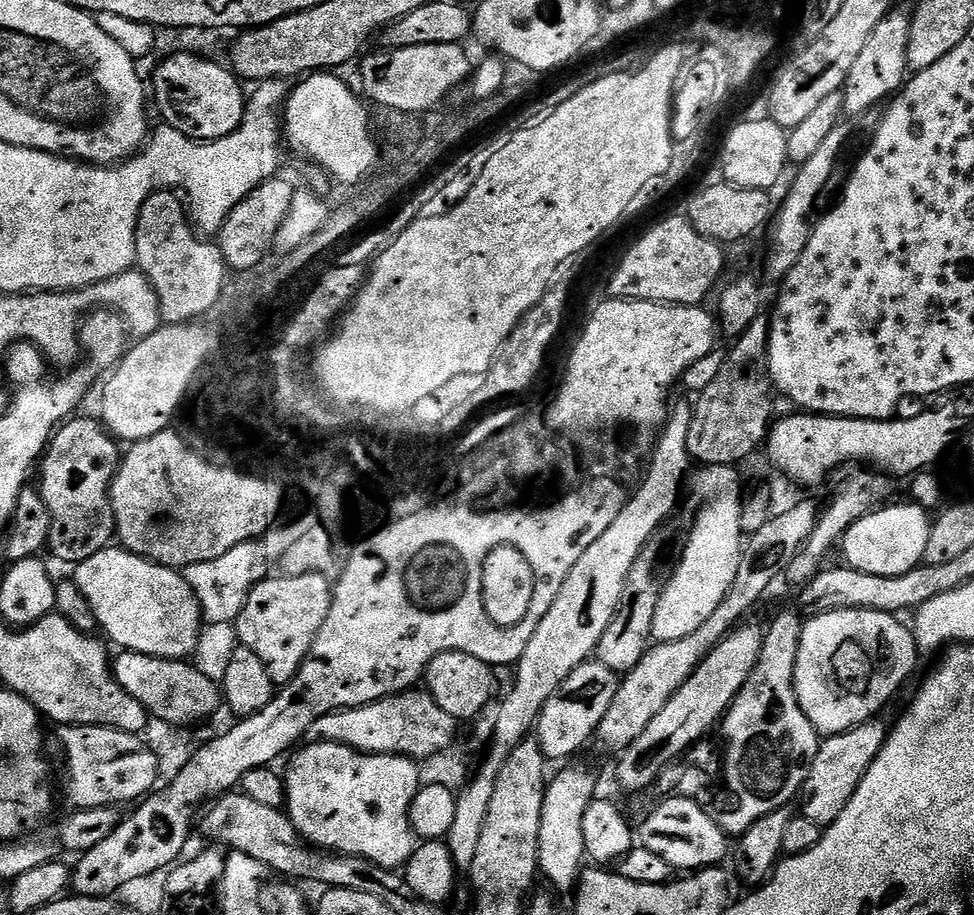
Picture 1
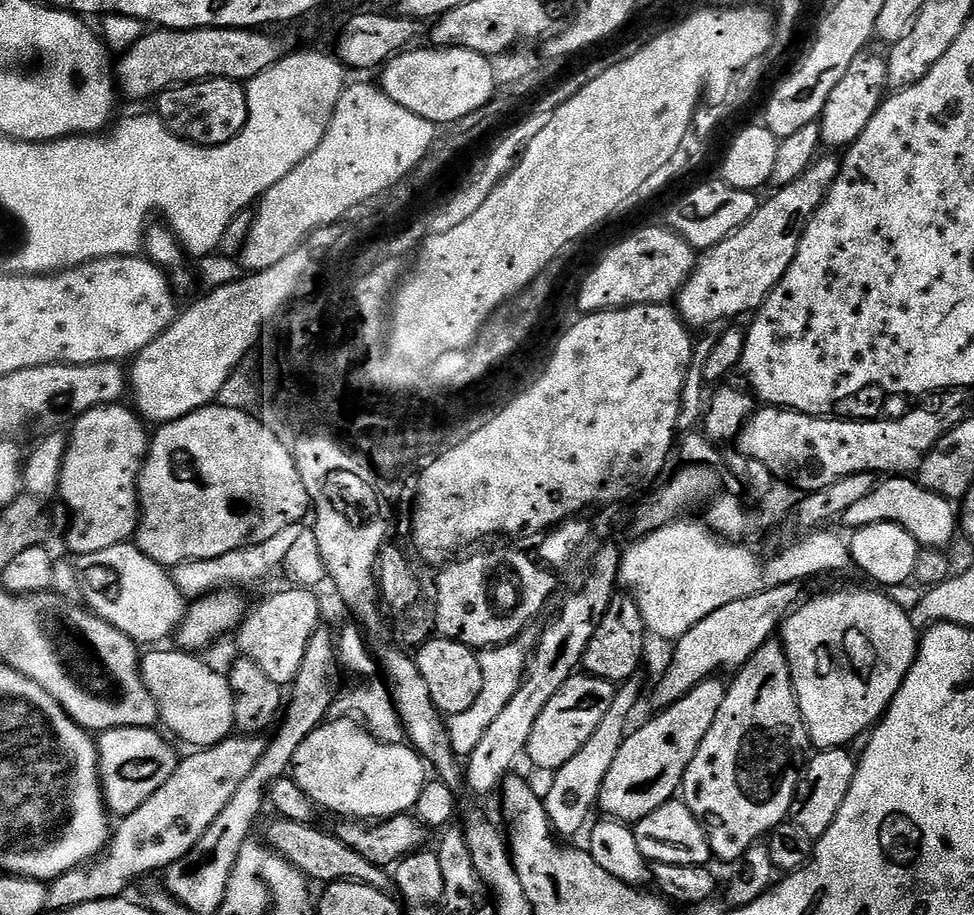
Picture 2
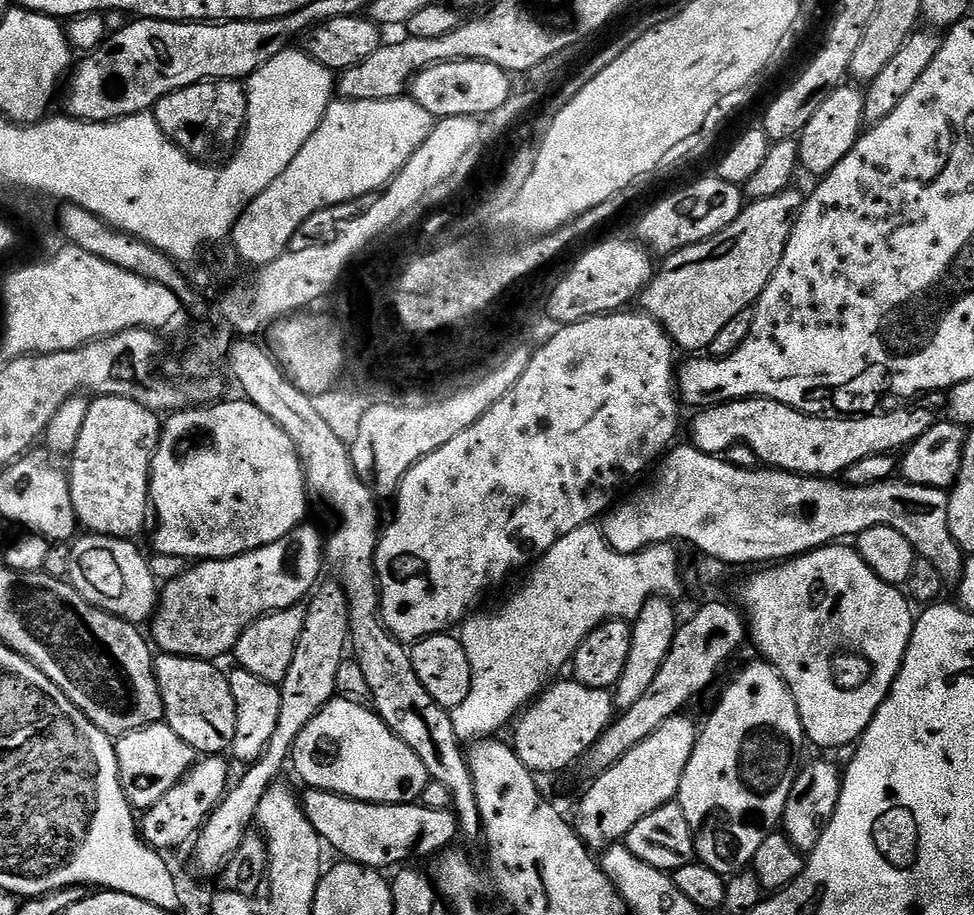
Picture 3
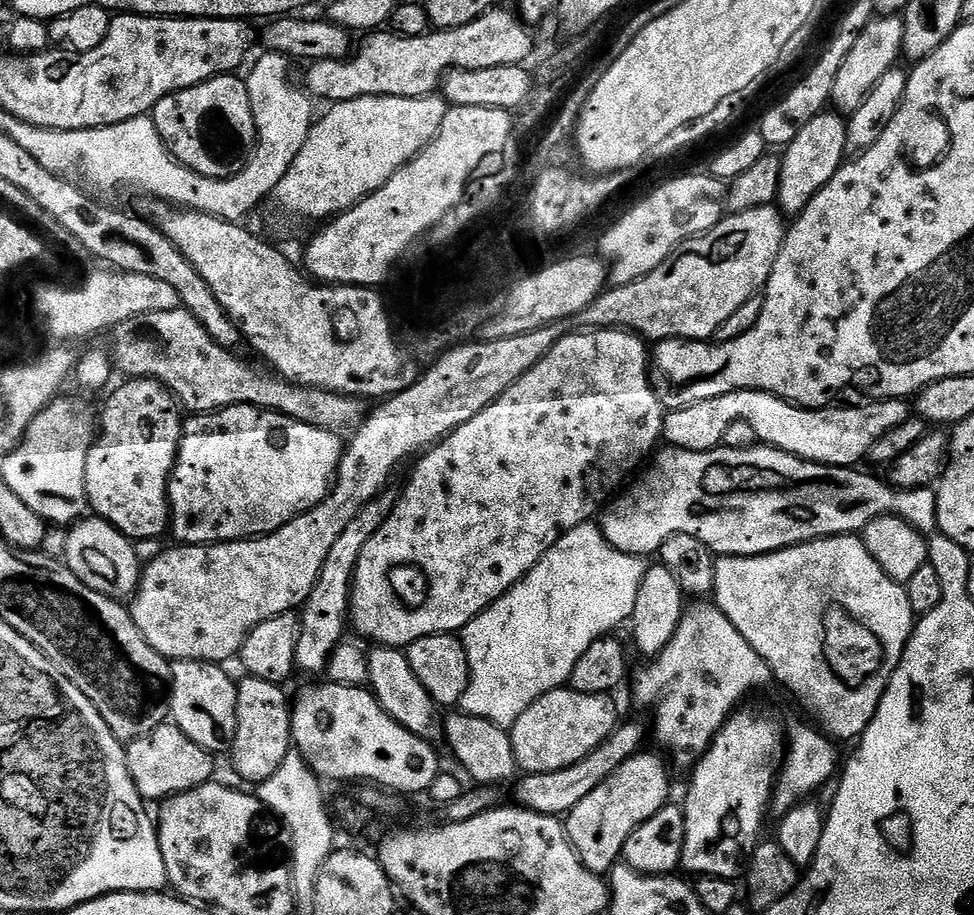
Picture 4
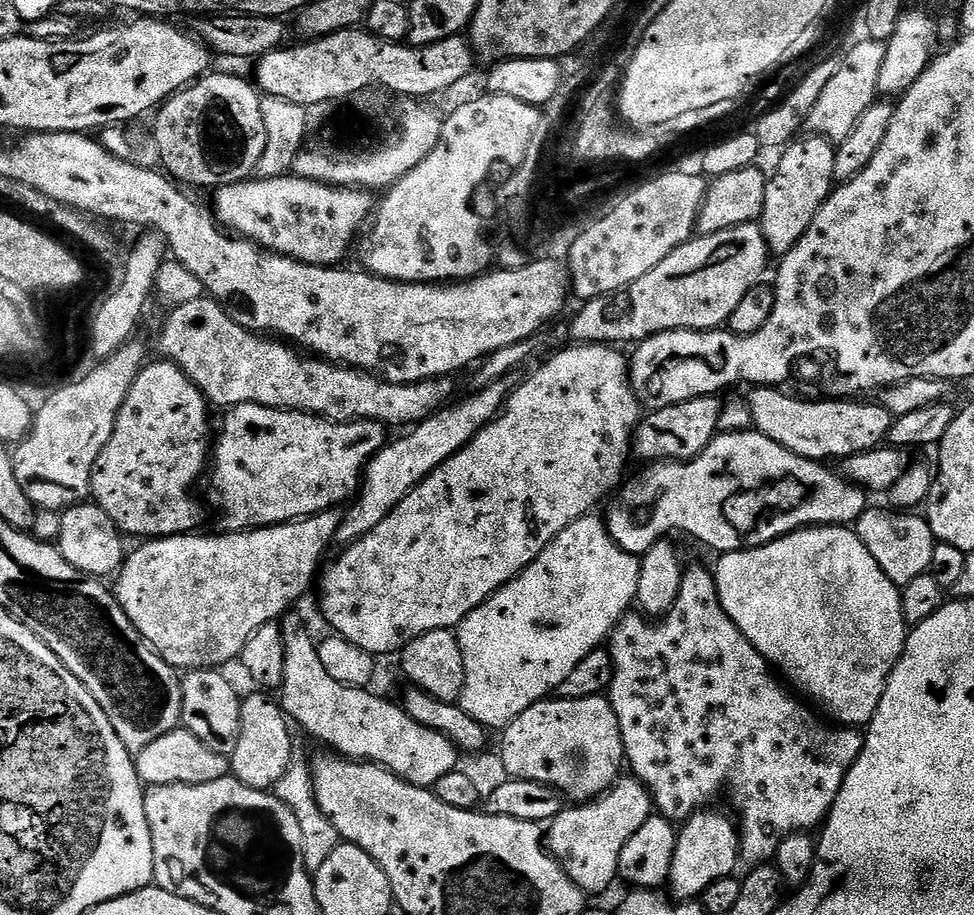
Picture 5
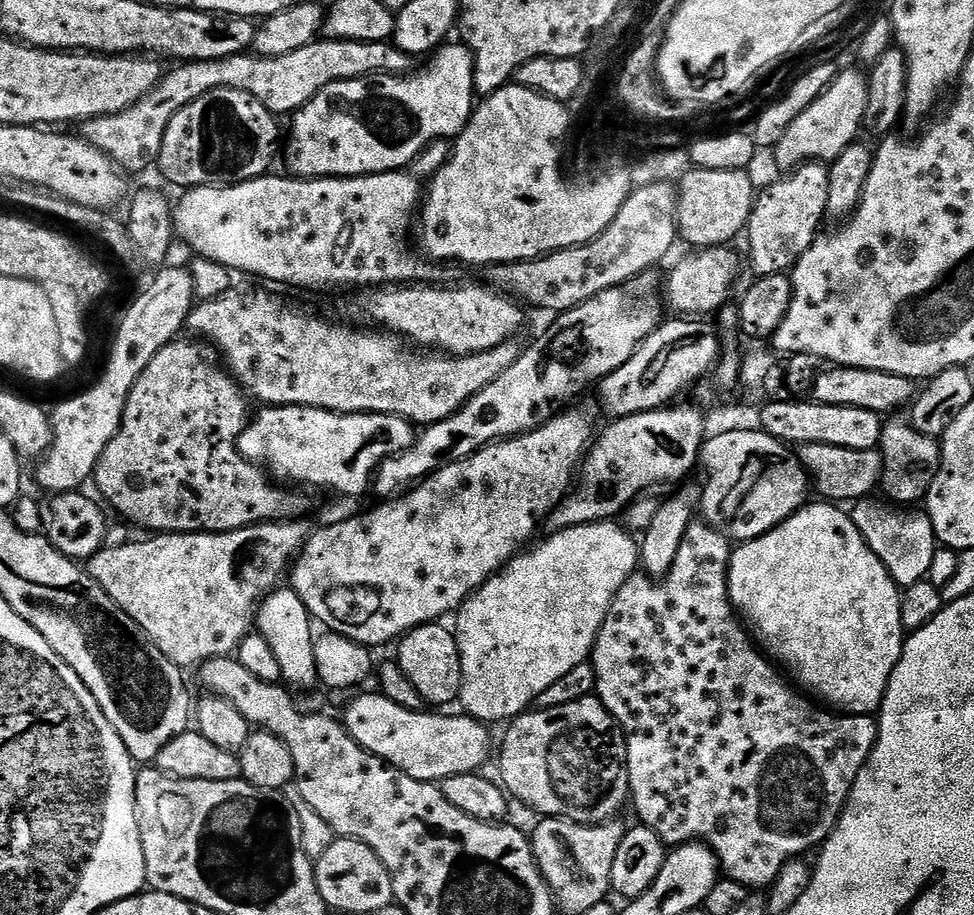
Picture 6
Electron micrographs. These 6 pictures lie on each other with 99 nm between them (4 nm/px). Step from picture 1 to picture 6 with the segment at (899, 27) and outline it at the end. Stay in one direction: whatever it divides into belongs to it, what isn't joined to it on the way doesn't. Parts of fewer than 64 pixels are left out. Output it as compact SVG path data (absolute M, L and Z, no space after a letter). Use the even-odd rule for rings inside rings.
M813 162L803 164L792 169L791 172L781 175L781 180L776 180L768 189L761 191L756 197L752 213L748 219L748 227L746 229L746 237L748 236L748 256L746 252L746 260L752 263L753 273L756 276L769 276L770 274L788 274L798 262L798 258L802 258L802 254L806 254L806 250L810 250L810 246L816 237L821 235L822 227L820 223L825 223L826 217L826 197L830 191L830 178L828 177L828 164L824 162Z

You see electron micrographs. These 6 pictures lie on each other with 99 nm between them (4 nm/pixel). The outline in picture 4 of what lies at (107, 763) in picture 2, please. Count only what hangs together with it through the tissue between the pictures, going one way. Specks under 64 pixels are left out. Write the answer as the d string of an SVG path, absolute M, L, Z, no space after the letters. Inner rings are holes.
M166 722L158 726L150 734L131 741L127 745L128 769L134 786L145 801L163 802L169 796L177 796L179 792L189 792L209 783L213 779L212 771L216 764L213 753L198 746L175 722Z

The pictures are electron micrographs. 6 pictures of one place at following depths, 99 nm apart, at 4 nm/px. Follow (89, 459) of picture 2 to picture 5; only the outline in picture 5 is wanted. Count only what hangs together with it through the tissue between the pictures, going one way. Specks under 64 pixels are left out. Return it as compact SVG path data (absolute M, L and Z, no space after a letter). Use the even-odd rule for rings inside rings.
M163 358L157 361L157 364L145 363L134 386L130 386L130 394L126 394L126 402L118 410L114 434L110 434L110 442L98 454L98 462L94 462L90 493L91 499L106 510L121 533L140 535L148 540L192 534L199 529L196 527L204 520L205 505L202 500L200 505L195 488L210 464L208 401L178 365Z

